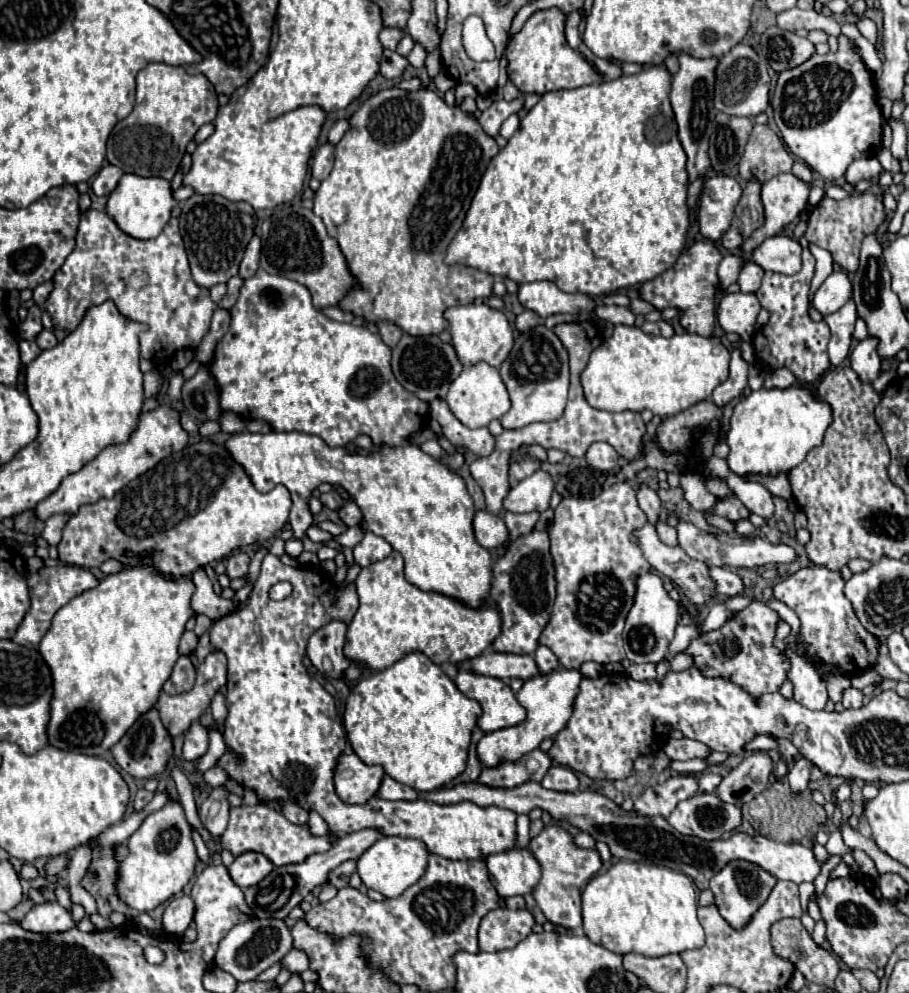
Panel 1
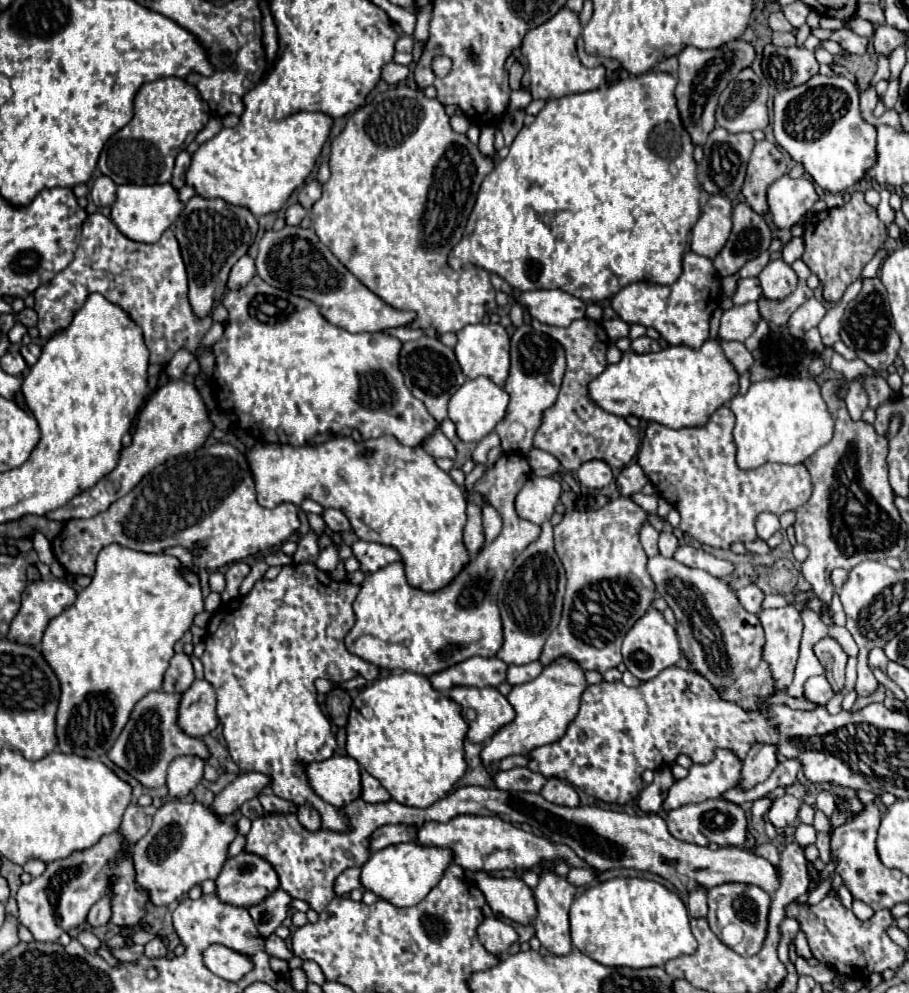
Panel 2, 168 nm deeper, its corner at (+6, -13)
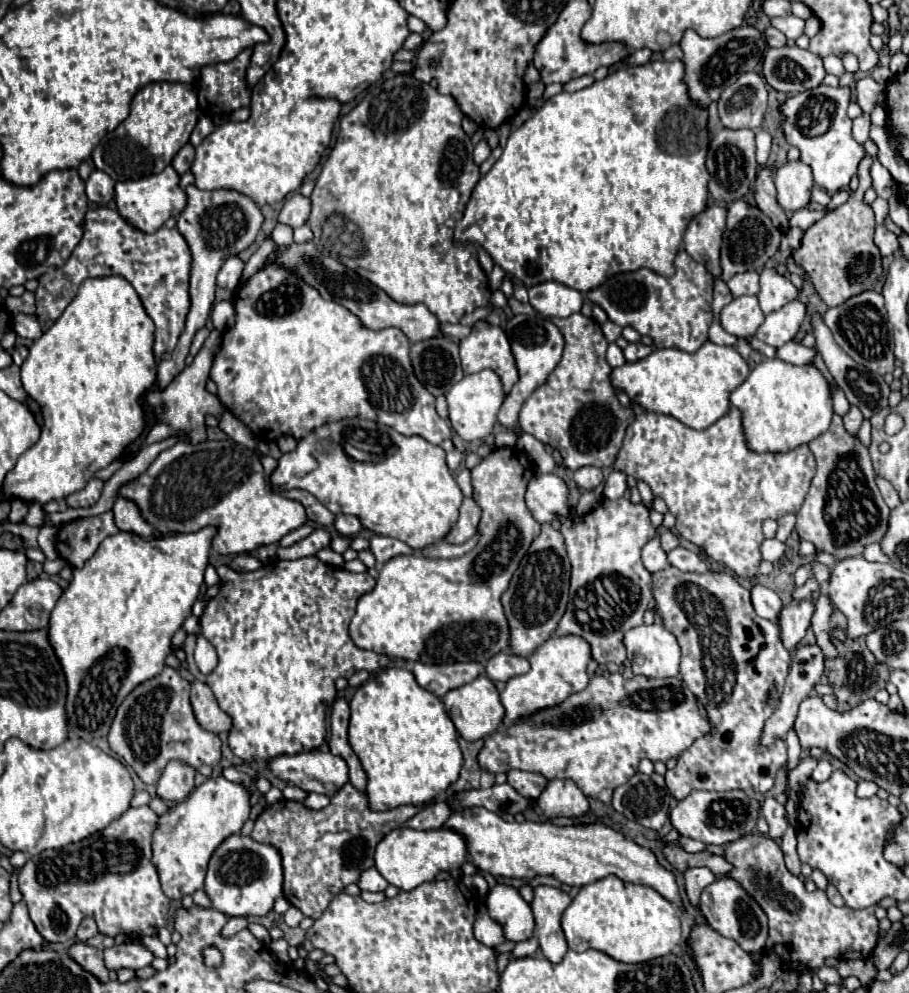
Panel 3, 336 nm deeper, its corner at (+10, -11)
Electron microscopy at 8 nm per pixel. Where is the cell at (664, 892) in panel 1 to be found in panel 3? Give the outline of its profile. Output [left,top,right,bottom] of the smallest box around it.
[561,875,681,963]

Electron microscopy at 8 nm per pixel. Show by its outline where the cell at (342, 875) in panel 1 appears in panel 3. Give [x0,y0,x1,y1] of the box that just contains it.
[357,867,389,891]

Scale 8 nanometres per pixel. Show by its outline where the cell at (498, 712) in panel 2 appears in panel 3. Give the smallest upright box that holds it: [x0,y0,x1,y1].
[443,675,505,741]

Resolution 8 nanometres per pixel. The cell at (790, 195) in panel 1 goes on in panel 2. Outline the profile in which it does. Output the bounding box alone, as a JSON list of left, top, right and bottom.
[767,175,819,229]

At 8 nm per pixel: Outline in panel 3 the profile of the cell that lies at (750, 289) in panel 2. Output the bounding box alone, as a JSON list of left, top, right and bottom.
[729,271,759,297]

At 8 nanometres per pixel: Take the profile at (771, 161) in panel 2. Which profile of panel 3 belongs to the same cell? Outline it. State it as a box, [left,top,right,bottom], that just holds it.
[753,167,787,231]

